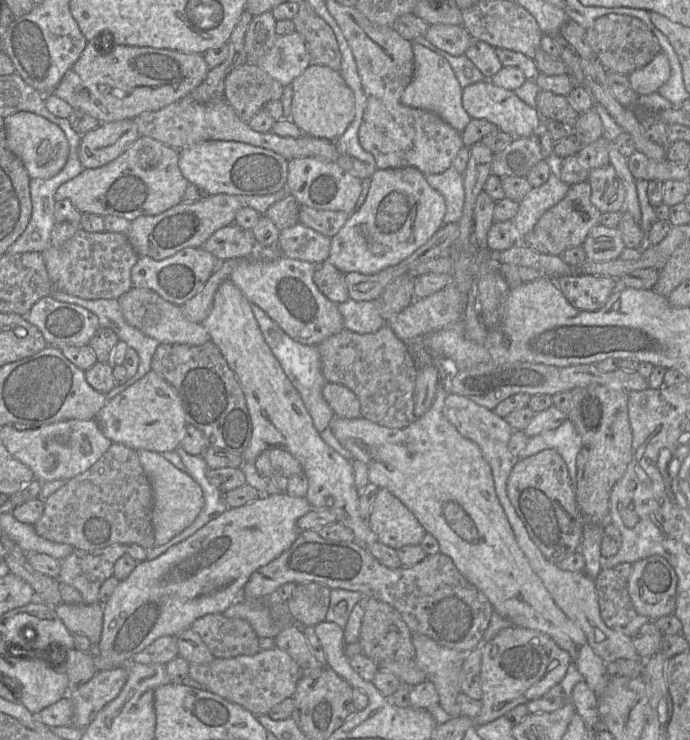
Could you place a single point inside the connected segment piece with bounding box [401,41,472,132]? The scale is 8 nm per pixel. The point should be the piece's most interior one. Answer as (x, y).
(434, 87)

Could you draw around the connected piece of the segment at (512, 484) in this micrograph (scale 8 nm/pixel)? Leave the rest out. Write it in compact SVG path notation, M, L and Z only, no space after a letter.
M547 449L527 458L518 458L507 481L507 493L530 538L547 560L559 566L565 558L579 550L585 517L577 504L567 465L556 450Z

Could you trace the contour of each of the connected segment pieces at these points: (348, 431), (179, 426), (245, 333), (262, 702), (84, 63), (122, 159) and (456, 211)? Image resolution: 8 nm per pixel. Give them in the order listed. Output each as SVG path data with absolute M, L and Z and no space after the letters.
M440 383L437 386L435 398L431 407L421 417L416 418L410 425L405 428L393 429L383 427L362 417L356 419L344 419L334 417L328 426L330 427L332 433L339 441L339 443L349 452L351 452L353 458L356 460L360 460L366 464L368 469L369 481L377 485L379 488L387 489L415 515L415 517L426 530L426 532L437 539L440 547L439 552L449 556L453 560L459 572L488 598L494 611L497 614L505 619L508 619L515 627L528 628L548 635L557 643L559 647L569 653L572 663L575 664L577 670L582 675L583 681L585 681L588 687L597 695L599 713L599 696L603 693L605 687L608 684L606 663L594 653L594 651L588 644L588 641L582 630L573 621L571 621L567 617L567 615L558 607L541 579L531 568L528 559L526 558L516 541L511 525L496 495L491 468L487 461L484 459L479 446L473 441L468 440L464 438L461 434L459 434L455 427L450 424L450 422L443 415L443 406L447 395L448 389L446 388L445 384Z
M153 370L107 401L95 419L104 436L112 443L157 453L175 451L180 446L187 425L177 391Z
M231 280L224 281L217 289L209 315L202 322L208 331L211 342L221 351L227 364L235 373L243 390L247 409L252 423L252 435L247 448L242 452L243 462L254 462L267 450L280 449L296 458L308 479L308 490L305 498L312 510L329 510L337 517L337 522L351 529L355 541L363 546L376 541L368 520L359 513L359 491L355 486L354 471L351 461L348 461L330 448L315 430L312 419L308 414L301 397L286 377L278 360L266 344L259 325L251 310L251 303Z
M277 646L260 650L254 655L214 658L209 663L189 665L188 676L202 684L206 690L255 715L268 715L272 707L292 697L301 678L301 669L295 660Z
M107 39L96 45L88 41L79 59L52 92L100 123L134 119L142 113L157 111L190 94L210 69L200 53L127 45L117 45L105 53L104 43L113 45Z
M140 136L120 156L98 168L84 169L79 175L63 183L55 192L55 200L69 199L82 213L102 217L112 215L132 222L140 216L155 216L183 201L189 181L179 168L179 150L148 136Z
M451 166L442 173L424 174L424 177L445 199L446 213L443 224L458 222L462 216L465 199L463 175Z

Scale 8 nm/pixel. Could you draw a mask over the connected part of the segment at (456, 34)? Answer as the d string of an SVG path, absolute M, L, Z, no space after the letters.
M432 24L424 37L431 44L453 56L461 56L472 41L462 25Z

